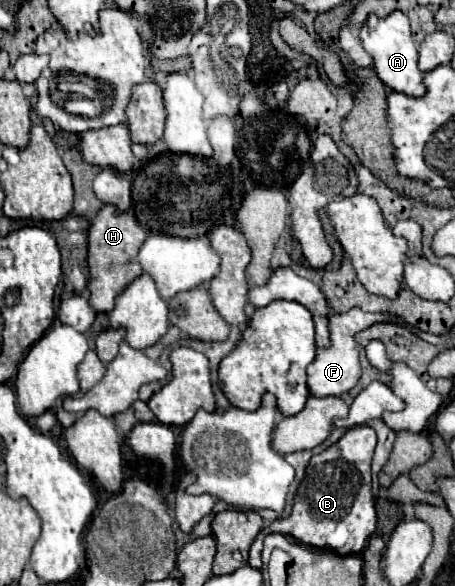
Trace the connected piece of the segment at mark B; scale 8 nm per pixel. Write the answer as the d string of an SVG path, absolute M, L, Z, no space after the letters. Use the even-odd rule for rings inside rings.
M358 426L348 430L336 444L326 448L322 454L312 456L306 476L300 482L296 496L294 496L294 508L288 518L274 520L266 528L262 528L250 548L248 564L252 568L262 566L262 542L268 534L278 532L278 534L288 534L296 538L302 544L314 546L314 548L324 548L326 538L334 528L344 522L350 536L344 546L340 546L336 552L338 554L360 554L366 548L368 538L376 530L376 508L374 508L374 498L372 498L372 474L370 474L370 462L376 446L376 434L374 428L370 426Z

